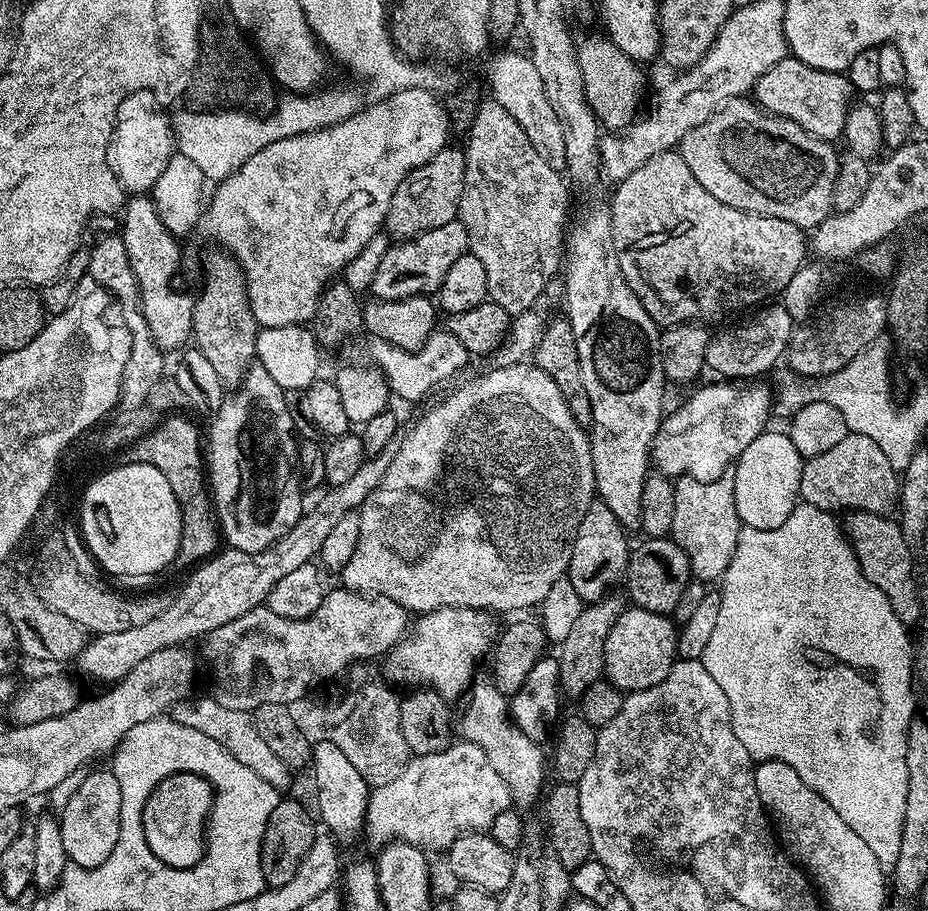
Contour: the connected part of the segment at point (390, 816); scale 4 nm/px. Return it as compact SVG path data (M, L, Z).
M461 739L446 750L438 750L438 754L412 756L394 782L372 788L362 836L376 850L398 840L421 850L447 850L467 832L491 829L494 818L511 807L510 790L498 770L490 766L490 758L469 740Z

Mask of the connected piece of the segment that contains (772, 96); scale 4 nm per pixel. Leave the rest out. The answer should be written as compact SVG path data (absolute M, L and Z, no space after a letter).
M789 54L782 62L770 66L762 78L758 78L754 99L765 112L798 122L798 126L812 136L836 142L843 137L846 114L854 100L854 89L847 75L814 70L814 66L806 66L806 62Z

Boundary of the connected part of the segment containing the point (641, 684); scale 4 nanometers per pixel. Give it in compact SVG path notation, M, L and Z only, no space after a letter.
M635 606L625 607L624 613L610 626L604 643L604 676L615 688L627 694L646 690L662 682L676 663L677 625L671 615L642 610Z

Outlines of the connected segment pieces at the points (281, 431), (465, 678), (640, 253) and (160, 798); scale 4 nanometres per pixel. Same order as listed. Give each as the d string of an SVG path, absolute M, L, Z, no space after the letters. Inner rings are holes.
M259 362L253 363L248 373L242 378L242 382L235 385L236 392L229 395L222 402L222 406L211 417L212 429L206 432L206 472L210 477L210 496L214 501L214 511L218 521L218 527L226 541L227 547L237 548L243 552L261 552L269 548L278 538L282 538L298 522L298 518L304 515L302 510L302 489L300 487L300 478L296 467L296 450L298 447L298 436L293 429L290 411L286 408L286 398L284 397L284 388L270 378L270 373Z
M439 608L415 617L411 634L405 635L383 657L383 679L389 685L430 686L447 702L467 693L480 659L489 655L494 644L493 617L478 608Z
M679 151L650 158L615 188L610 207L618 266L622 266L622 274L646 314L650 314L658 326L709 322L720 320L739 308L755 309L779 297L790 278L805 267L804 255L810 252L805 229L794 226L794 222L782 222L782 218L734 210L734 206L718 202L710 190L698 186L698 178L690 174L690 166L686 166Z
M178 768L160 776L146 792L138 814L142 842L158 864L166 864L166 874L194 870L210 852L210 816L204 780L194 776L192 770Z

